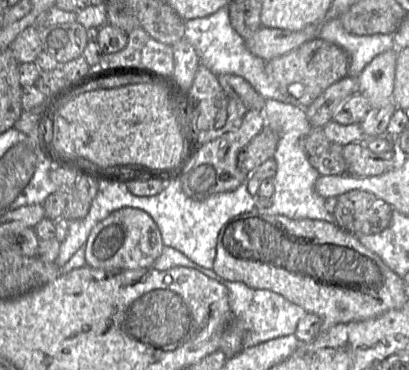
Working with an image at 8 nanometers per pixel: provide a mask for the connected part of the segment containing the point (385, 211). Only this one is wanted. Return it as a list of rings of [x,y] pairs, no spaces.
[[[351,190],[337,200],[335,224],[355,236],[379,234],[391,222],[393,208],[372,193]]]

